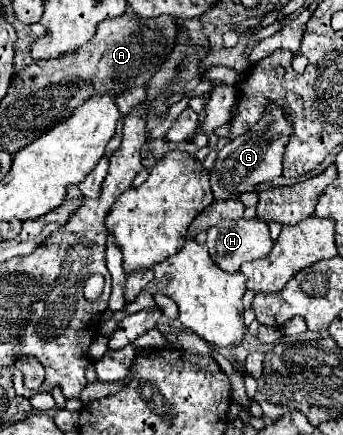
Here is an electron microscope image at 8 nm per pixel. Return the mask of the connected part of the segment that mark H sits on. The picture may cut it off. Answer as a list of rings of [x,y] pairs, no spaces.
[[[240,218],[240,220],[222,220],[220,224],[212,226],[208,230],[208,240],[206,240],[208,248],[210,248],[210,256],[212,260],[226,272],[238,272],[240,270],[240,264],[242,262],[248,262],[248,260],[258,260],[262,256],[266,256],[274,242],[270,238],[270,228],[264,220],[260,218],[252,218],[252,220],[246,220],[246,218]]]

